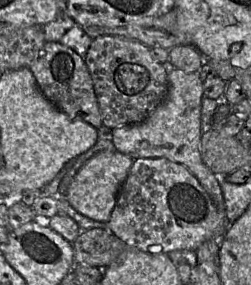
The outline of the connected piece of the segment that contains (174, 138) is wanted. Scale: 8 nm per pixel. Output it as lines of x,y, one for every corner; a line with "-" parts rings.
175,68
168,74
168,93
163,103
145,121
113,129
111,140
116,151
132,159
165,158
184,165
198,179
218,211
226,213
221,179
205,165
201,157
202,98
203,82
198,73
186,73

